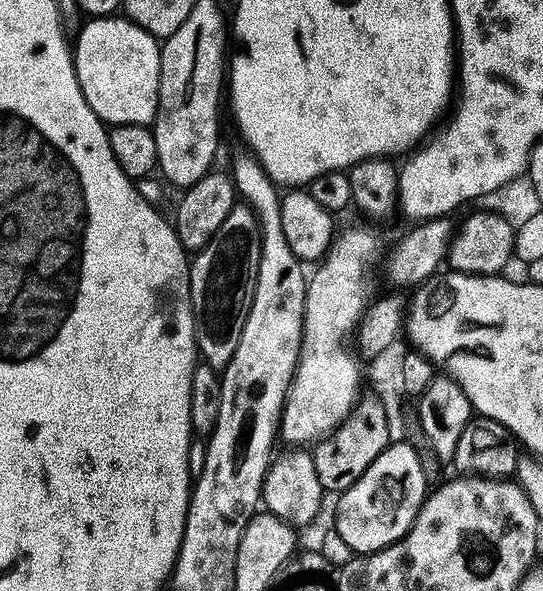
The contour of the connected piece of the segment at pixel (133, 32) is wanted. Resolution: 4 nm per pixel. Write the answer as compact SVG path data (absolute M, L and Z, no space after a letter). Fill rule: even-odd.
M125 17L108 19L90 18L89 23L81 31L77 43L75 39L75 62L79 85L83 89L83 97L87 97L90 111L97 114L98 120L110 128L123 125L139 125L149 127L157 122L157 110L161 104L159 85L161 84L161 48L159 40L149 35Z

